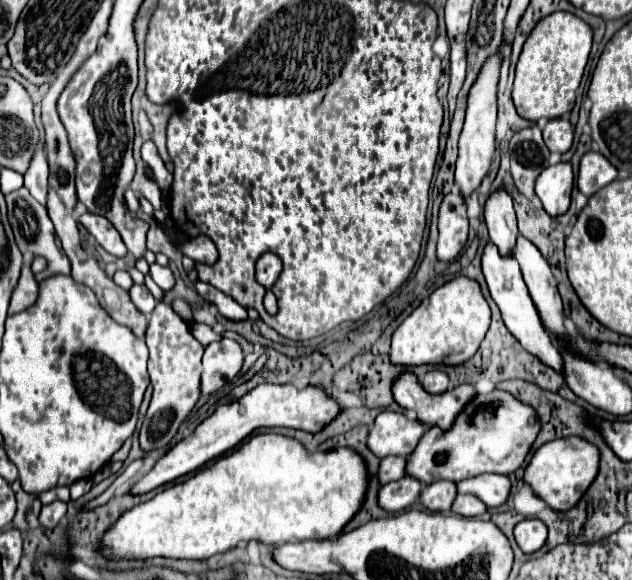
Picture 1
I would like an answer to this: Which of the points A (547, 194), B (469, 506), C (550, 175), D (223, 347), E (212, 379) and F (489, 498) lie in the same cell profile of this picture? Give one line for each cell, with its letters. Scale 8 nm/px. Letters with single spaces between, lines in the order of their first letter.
A C
B
D E
F

